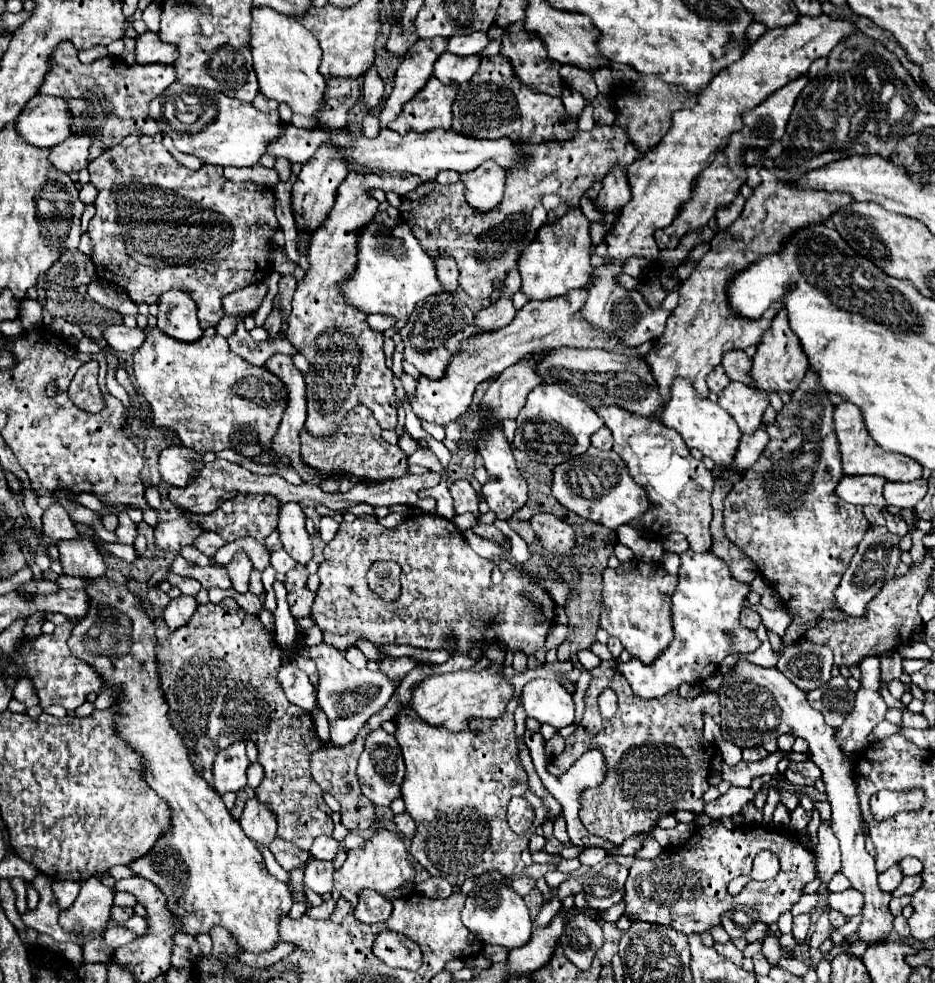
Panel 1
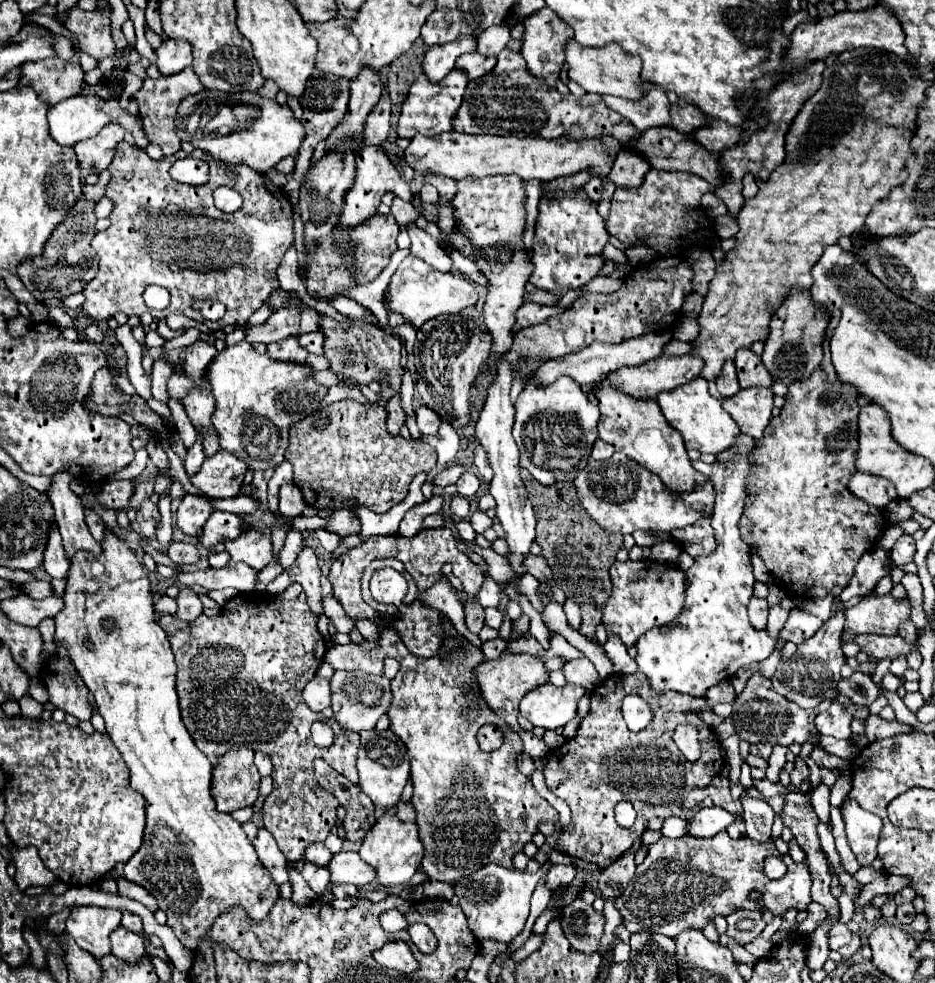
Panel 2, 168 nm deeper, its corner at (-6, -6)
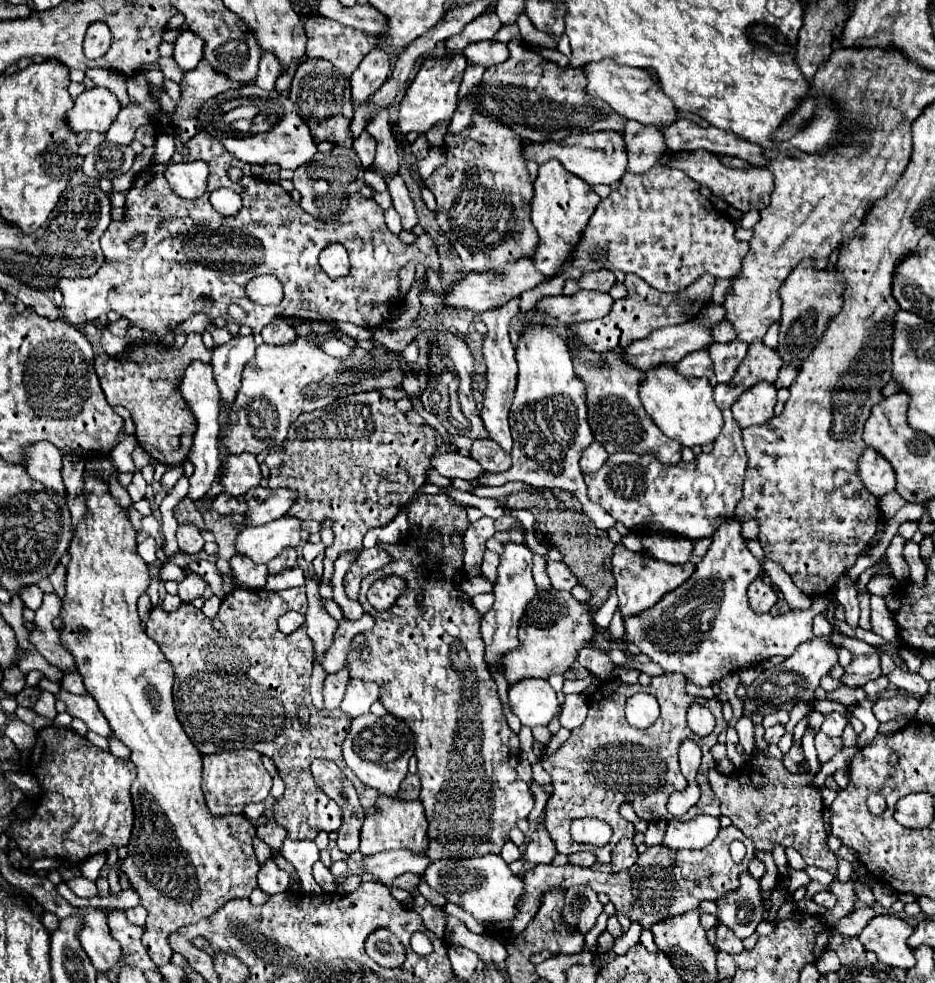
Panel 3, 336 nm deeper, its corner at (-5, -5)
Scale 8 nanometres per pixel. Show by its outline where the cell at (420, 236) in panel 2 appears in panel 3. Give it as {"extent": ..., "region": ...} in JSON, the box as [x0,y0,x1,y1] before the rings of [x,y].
{"extent":[385,177,417,231],"region":[[[391,177],[391,179],[385,179],[387,183],[387,189],[393,197],[393,207],[397,209],[397,213],[401,215],[401,223],[403,223],[403,231],[411,231],[413,225],[417,225],[417,213],[415,213],[415,207],[413,207],[413,201],[409,197],[409,191],[403,183],[401,177]]]}

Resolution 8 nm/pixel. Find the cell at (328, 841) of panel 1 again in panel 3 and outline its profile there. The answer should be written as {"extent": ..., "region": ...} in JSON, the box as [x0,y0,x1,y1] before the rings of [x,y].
{"extent":[281,839,323,893],"region":[[[285,839],[283,847],[281,847],[281,853],[289,863],[295,865],[297,875],[303,883],[303,891],[307,891],[307,893],[321,893],[323,891],[311,875],[315,861],[319,861],[319,849],[317,849],[315,841]]]}

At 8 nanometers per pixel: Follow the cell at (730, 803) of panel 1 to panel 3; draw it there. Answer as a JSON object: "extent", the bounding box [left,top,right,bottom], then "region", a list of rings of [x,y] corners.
{"extent":[663,815,719,849],"region":[[[697,815],[691,821],[669,821],[663,843],[673,849],[703,849],[719,831],[719,817]]]}

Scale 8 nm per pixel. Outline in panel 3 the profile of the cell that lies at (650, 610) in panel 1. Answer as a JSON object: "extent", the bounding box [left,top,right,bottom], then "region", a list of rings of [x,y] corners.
{"extent":[613,543,691,619],"region":[[[619,543],[613,549],[613,577],[617,579],[617,597],[619,597],[617,609],[625,619],[627,615],[639,615],[639,611],[653,607],[655,603],[659,603],[659,599],[663,599],[667,591],[673,591],[675,587],[683,585],[691,577],[691,563],[671,565],[671,563],[653,559],[651,555],[645,555],[645,551],[633,553]]]}

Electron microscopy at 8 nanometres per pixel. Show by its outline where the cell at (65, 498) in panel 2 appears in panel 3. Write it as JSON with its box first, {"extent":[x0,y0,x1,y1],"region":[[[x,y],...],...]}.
{"extent":[25,441,67,497],"region":[[[41,441],[25,451],[25,469],[35,481],[53,489],[57,495],[67,497],[61,479],[61,459],[63,455],[55,445]]]}

